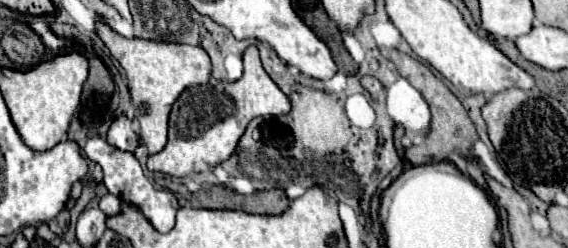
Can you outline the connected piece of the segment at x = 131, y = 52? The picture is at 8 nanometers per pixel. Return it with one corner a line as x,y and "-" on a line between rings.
95,23
97,35
109,47
111,55
121,63
127,73
131,103
135,107
135,117
139,121
139,137
147,145
149,153
159,153
167,143
167,119
173,101
179,97
181,89
189,85
203,85
211,77
211,61
205,49
187,43
167,43
149,39
127,39
115,33
107,23

